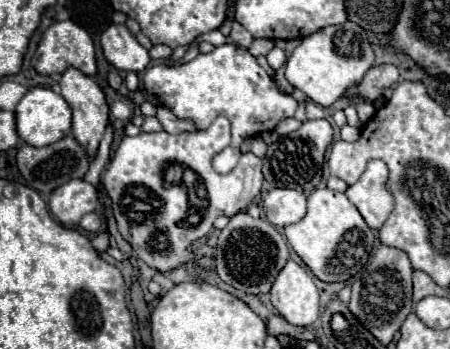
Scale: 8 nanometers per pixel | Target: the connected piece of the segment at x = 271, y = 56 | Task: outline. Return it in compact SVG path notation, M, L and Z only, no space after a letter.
M274 47L268 55L266 55L266 59L268 59L268 63L270 63L270 67L274 69L274 71L278 71L284 63L286 63L286 53L284 53L284 49L278 49L278 47Z

